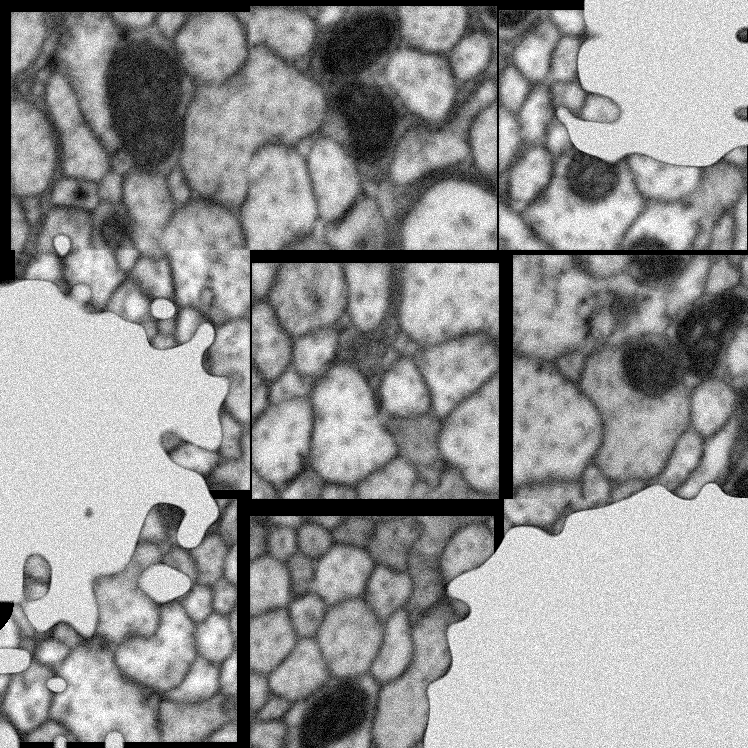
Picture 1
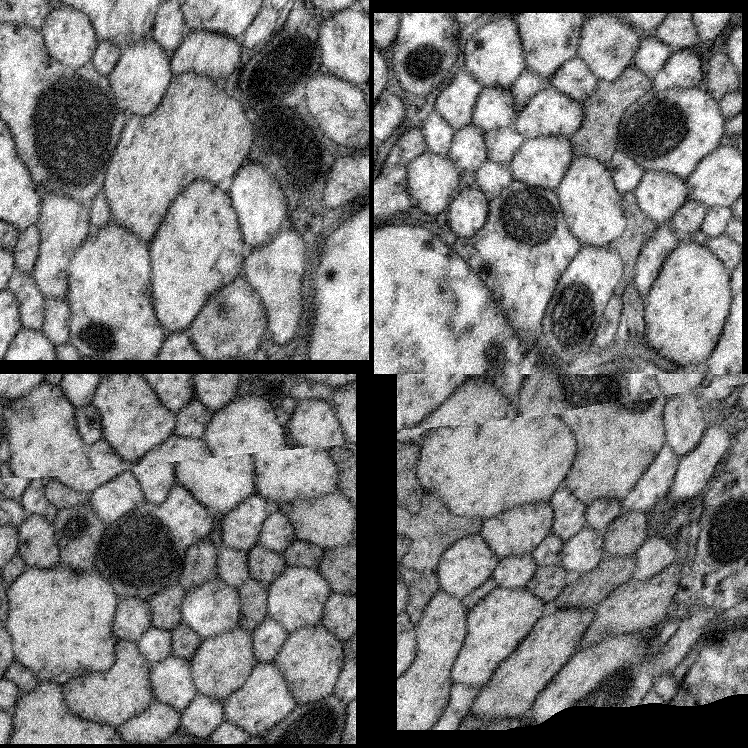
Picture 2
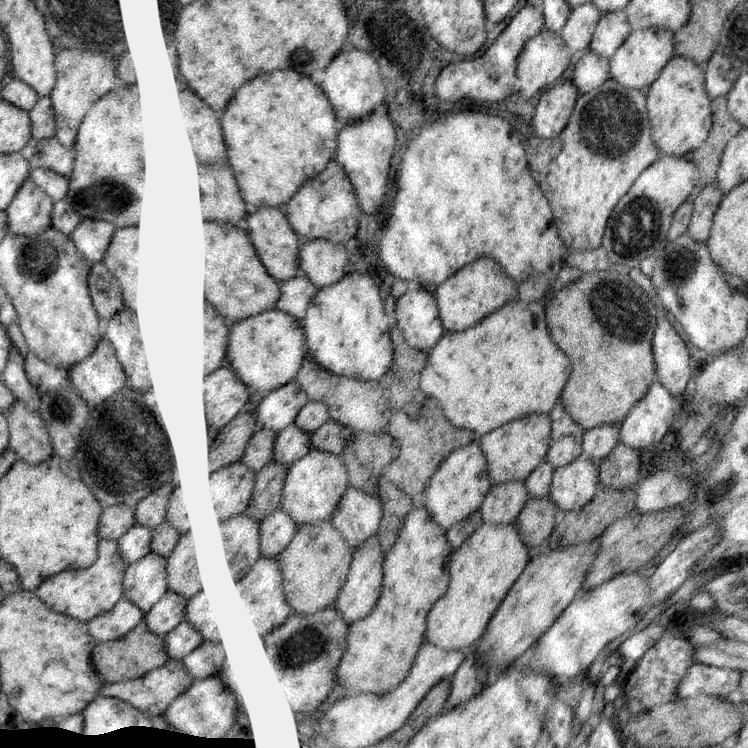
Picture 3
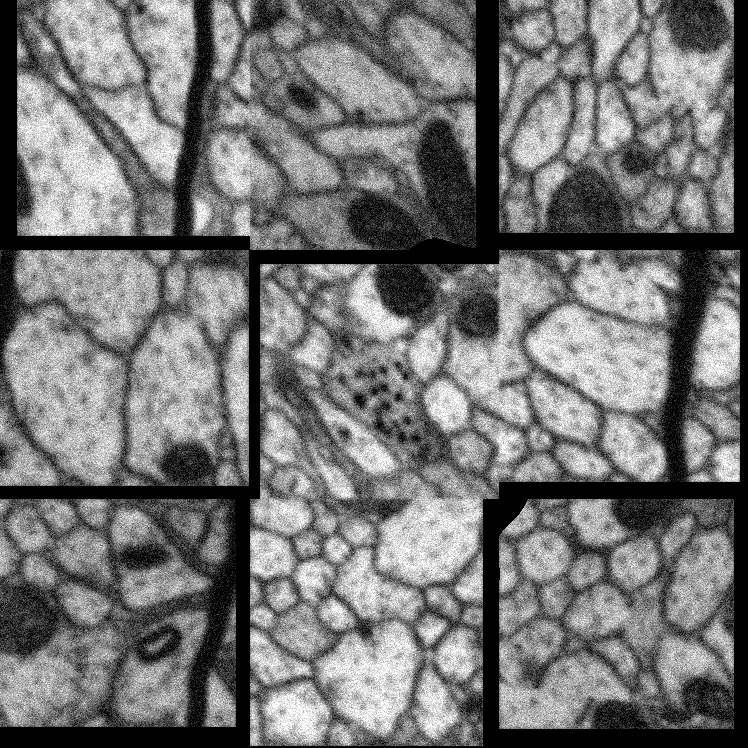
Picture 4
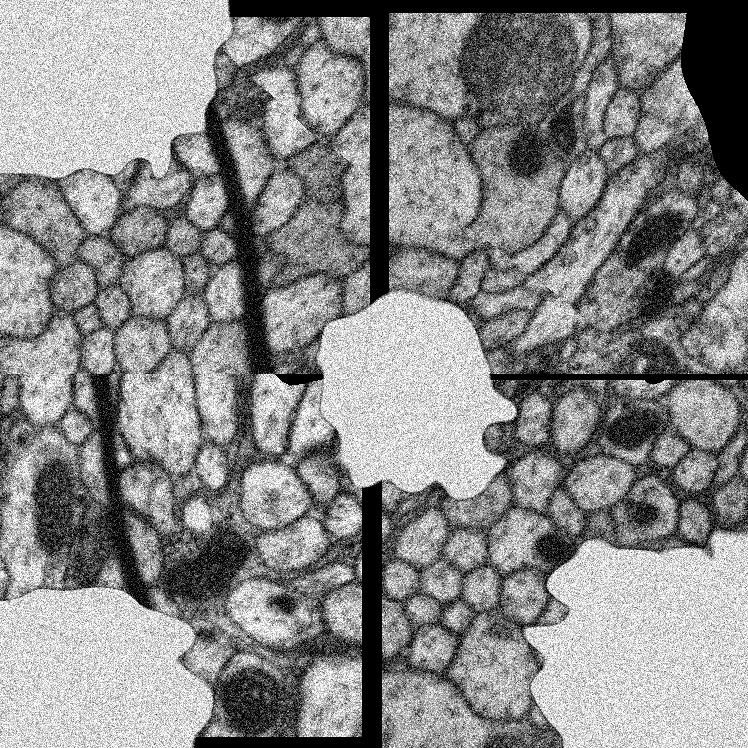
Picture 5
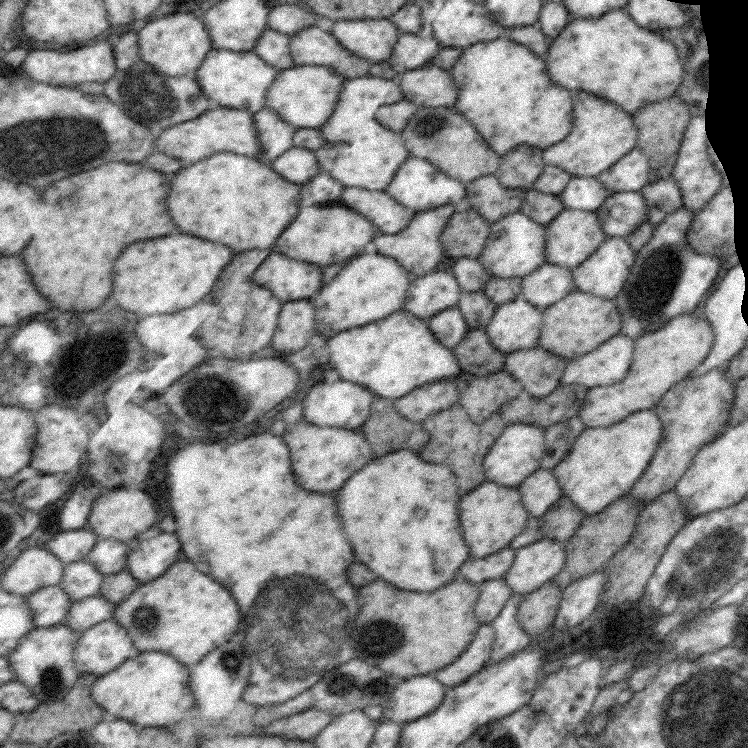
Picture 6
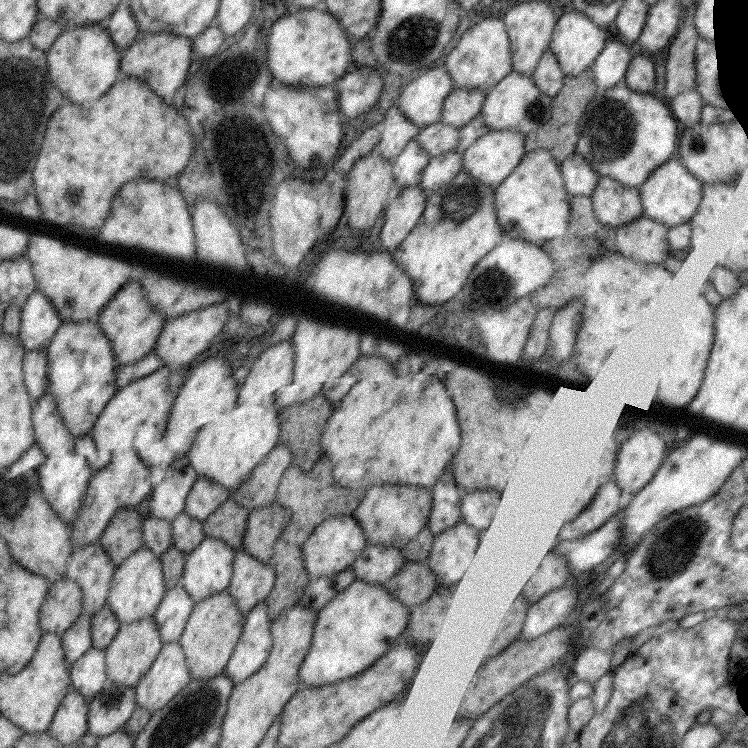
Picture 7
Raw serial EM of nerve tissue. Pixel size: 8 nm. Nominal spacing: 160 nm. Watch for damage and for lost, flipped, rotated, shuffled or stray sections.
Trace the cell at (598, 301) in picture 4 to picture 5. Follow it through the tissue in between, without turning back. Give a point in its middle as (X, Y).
(332, 85)

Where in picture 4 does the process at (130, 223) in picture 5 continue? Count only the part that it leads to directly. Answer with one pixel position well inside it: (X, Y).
(520, 218)

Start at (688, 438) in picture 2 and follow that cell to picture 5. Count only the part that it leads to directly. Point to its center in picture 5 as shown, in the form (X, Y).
(585, 177)

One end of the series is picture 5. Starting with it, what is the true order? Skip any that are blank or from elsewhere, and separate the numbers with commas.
5, 6, 7, 1, 2, 3, 4

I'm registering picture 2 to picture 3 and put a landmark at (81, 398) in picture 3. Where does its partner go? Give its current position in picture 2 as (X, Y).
(95, 506)

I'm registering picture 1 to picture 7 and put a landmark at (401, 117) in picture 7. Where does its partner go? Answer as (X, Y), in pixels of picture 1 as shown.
(512, 84)

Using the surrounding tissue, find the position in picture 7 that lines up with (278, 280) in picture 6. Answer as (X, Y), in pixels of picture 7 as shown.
(136, 327)

